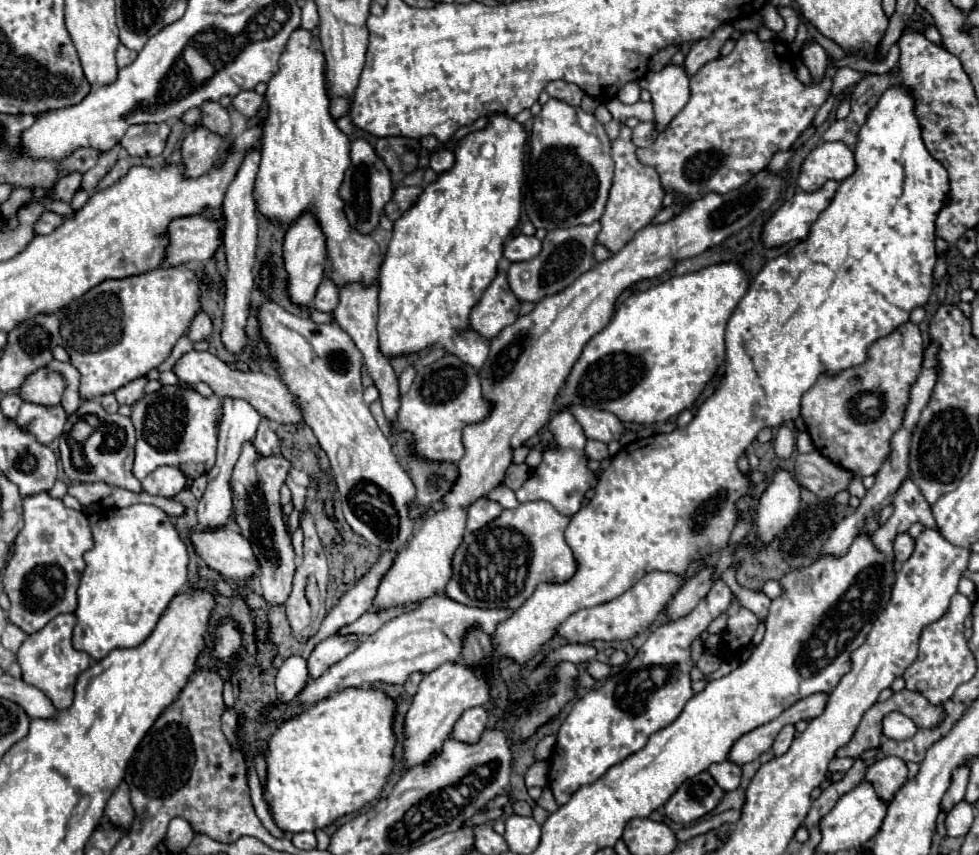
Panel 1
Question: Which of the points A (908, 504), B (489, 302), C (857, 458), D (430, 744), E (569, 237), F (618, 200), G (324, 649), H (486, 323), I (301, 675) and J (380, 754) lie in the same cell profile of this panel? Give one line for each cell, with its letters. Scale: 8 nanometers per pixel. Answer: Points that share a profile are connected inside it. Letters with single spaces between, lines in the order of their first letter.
A
B H
C
D
E
F
G
I
J

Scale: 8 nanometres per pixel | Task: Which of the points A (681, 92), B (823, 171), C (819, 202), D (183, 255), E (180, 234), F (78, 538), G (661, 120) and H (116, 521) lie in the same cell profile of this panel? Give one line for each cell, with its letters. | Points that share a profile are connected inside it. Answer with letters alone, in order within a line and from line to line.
A G
B
C
D E
F
H

